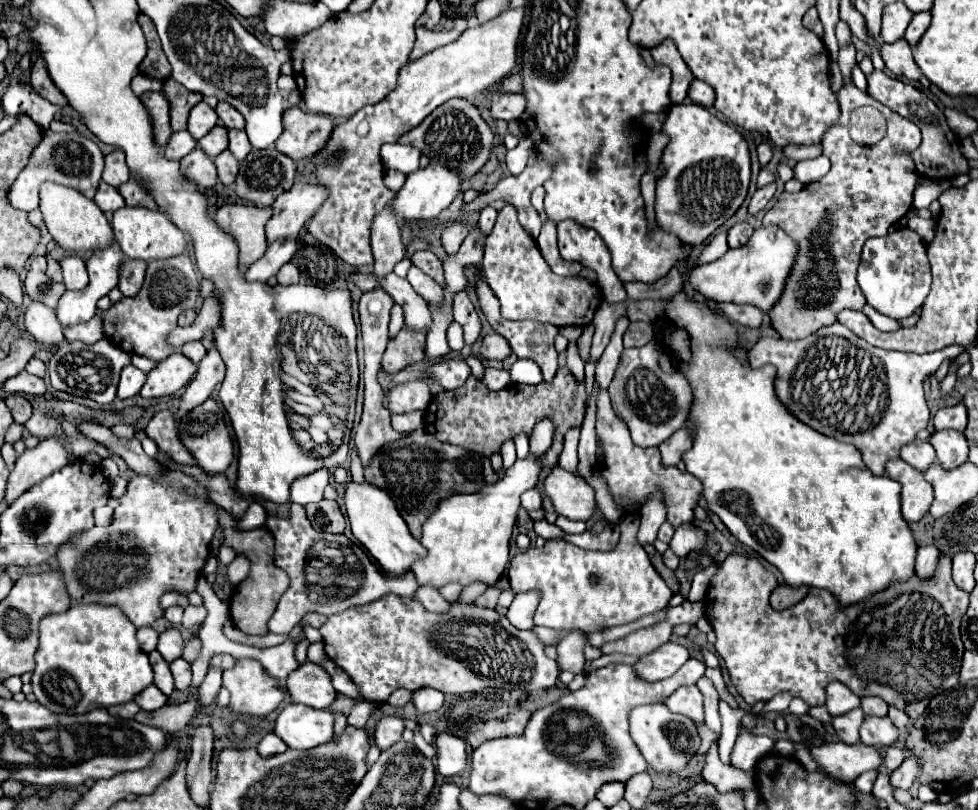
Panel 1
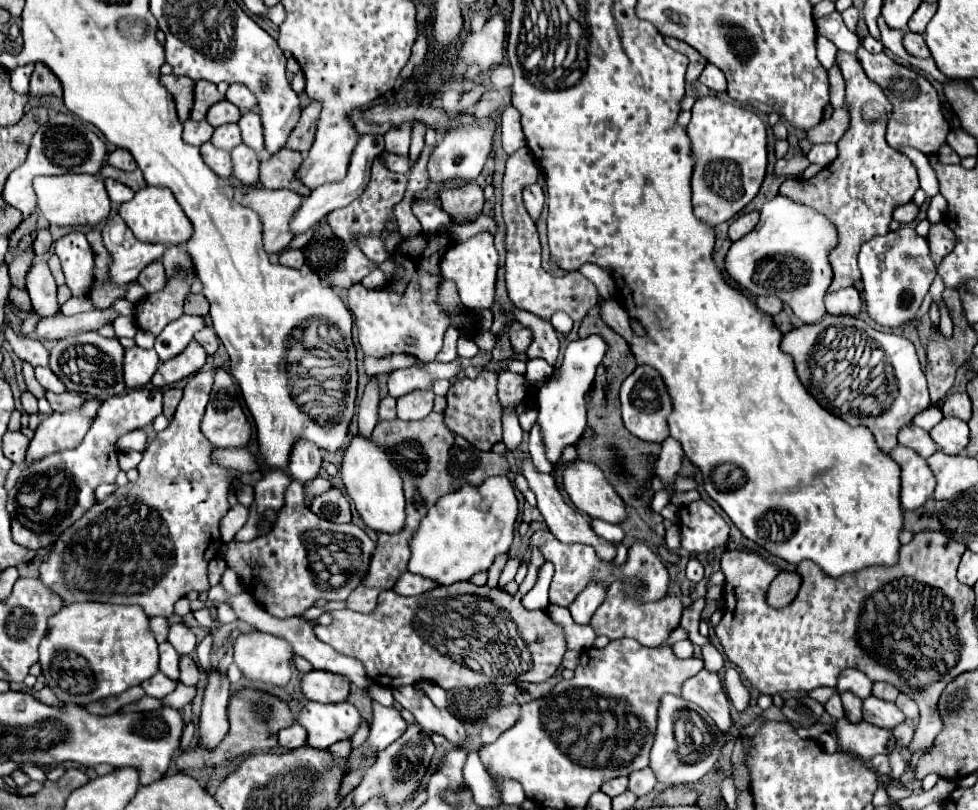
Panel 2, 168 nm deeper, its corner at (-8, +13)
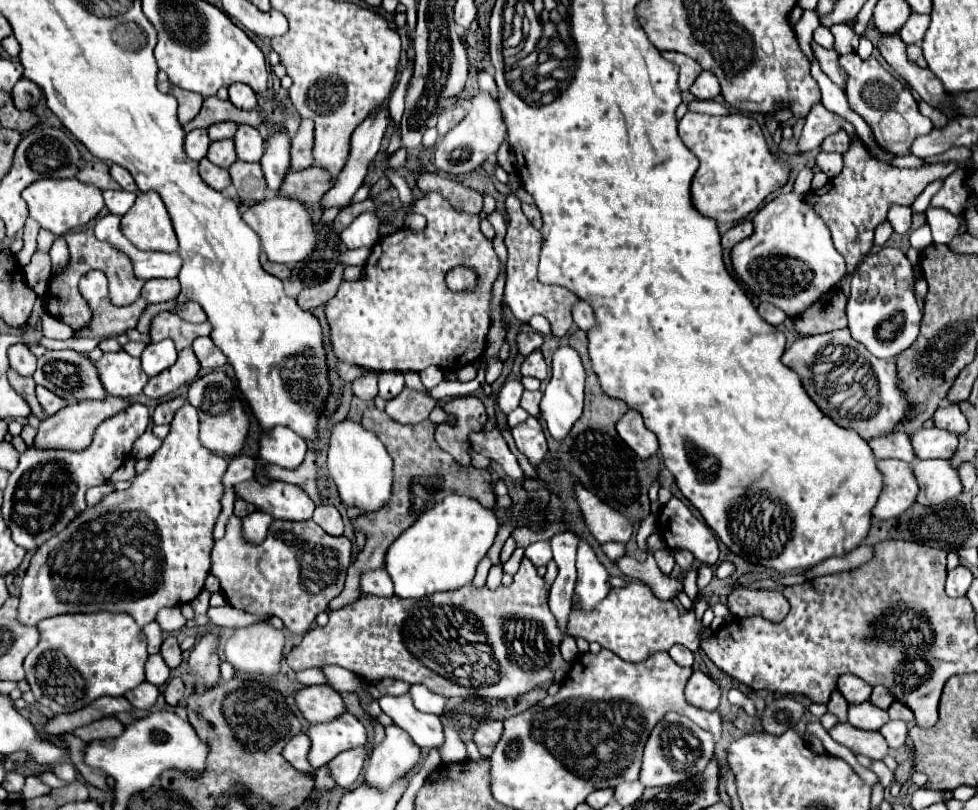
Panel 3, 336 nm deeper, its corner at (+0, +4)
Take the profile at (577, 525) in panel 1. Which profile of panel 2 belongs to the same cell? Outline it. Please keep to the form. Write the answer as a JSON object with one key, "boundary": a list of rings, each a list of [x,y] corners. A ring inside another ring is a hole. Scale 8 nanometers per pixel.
{"boundary":[[[592,520],[592,528],[596,530],[596,534],[600,534],[600,536],[602,536],[604,540],[608,540],[608,542],[622,542],[622,538],[624,538],[622,528],[616,526],[616,524]]]}

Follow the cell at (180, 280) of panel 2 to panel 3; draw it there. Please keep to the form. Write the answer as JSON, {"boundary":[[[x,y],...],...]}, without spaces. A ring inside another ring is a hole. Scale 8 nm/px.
{"boundary":[[[162,311],[152,319],[150,325],[150,341],[162,341],[166,337],[174,339],[178,351],[184,347],[190,347],[192,341],[200,335],[210,335],[212,326],[208,321],[201,324],[193,324],[182,321],[176,313],[172,311]]]}

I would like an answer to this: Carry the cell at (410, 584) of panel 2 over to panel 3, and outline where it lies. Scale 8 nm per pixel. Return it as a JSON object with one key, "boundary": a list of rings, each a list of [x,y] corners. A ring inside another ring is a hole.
{"boundary":[[[384,569],[364,573],[360,579],[360,589],[362,589],[362,595],[366,595],[366,593],[378,595],[378,597],[392,597],[394,595],[392,579]]]}

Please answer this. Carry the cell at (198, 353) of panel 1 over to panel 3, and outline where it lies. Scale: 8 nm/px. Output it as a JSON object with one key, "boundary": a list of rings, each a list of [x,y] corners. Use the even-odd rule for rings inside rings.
{"boundary":[[[210,337],[194,339],[192,349],[194,349],[194,353],[196,353],[196,357],[198,357],[202,369],[206,369],[206,371],[208,371],[208,369],[216,369],[216,367],[220,367],[220,365],[226,363],[224,353],[212,343]]]}

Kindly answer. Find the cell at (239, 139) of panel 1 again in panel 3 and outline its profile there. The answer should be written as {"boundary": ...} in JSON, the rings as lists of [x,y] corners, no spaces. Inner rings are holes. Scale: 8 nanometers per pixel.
{"boundary":[[[250,125],[238,127],[238,131],[234,135],[234,143],[236,143],[238,159],[242,159],[242,161],[258,161],[264,153],[262,135],[260,135],[258,129],[254,129]]]}

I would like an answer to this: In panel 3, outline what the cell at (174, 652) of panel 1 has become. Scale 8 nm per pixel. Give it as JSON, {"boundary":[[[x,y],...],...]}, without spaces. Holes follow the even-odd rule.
{"boundary":[[[174,635],[164,639],[160,655],[164,657],[164,661],[166,661],[166,665],[170,669],[176,669],[182,663],[182,649],[180,649],[180,643],[178,643],[178,639]]]}

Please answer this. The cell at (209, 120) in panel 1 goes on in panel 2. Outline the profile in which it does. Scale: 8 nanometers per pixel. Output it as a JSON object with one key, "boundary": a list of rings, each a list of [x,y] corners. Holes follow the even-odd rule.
{"boundary":[[[224,100],[224,102],[218,102],[216,106],[212,106],[212,108],[208,110],[206,120],[208,120],[214,128],[218,128],[218,126],[224,126],[224,124],[234,124],[234,122],[238,122],[240,116],[242,116],[240,110],[238,110],[232,102]]]}

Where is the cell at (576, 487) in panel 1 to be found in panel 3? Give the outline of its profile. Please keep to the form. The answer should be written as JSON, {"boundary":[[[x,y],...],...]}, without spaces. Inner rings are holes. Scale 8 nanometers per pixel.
{"boundary":[[[578,483],[574,485],[572,491],[574,491],[574,499],[580,507],[580,513],[584,517],[584,523],[596,541],[626,543],[630,539],[632,525],[624,515],[620,515],[618,511],[614,511],[600,499],[596,499],[596,495],[588,493],[586,487],[580,487]]]}

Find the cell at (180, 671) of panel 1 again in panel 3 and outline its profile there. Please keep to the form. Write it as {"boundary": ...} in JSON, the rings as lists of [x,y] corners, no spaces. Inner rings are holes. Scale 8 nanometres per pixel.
{"boundary":[[[174,677],[166,683],[164,687],[164,697],[166,697],[166,703],[168,705],[178,705],[180,699],[184,697],[184,683],[180,677]]]}

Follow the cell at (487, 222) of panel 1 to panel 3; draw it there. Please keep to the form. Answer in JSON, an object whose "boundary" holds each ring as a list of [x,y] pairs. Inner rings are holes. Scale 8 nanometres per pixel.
{"boundary":[[[454,267],[446,275],[446,283],[450,291],[474,291],[476,289],[476,275],[466,267]]]}

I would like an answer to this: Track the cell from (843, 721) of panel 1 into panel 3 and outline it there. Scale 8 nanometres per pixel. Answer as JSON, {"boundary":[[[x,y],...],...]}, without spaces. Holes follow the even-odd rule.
{"boundary":[[[838,691],[832,693],[832,697],[828,701],[828,711],[834,713],[842,723],[848,721],[848,701]]]}

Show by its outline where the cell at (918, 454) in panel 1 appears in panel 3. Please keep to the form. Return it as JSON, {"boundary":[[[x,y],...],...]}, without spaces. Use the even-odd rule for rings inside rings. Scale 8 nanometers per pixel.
{"boundary":[[[894,431],[884,437],[870,439],[868,445],[872,447],[876,459],[902,459],[906,463],[912,463],[916,459],[910,443],[910,435],[904,431]]]}

